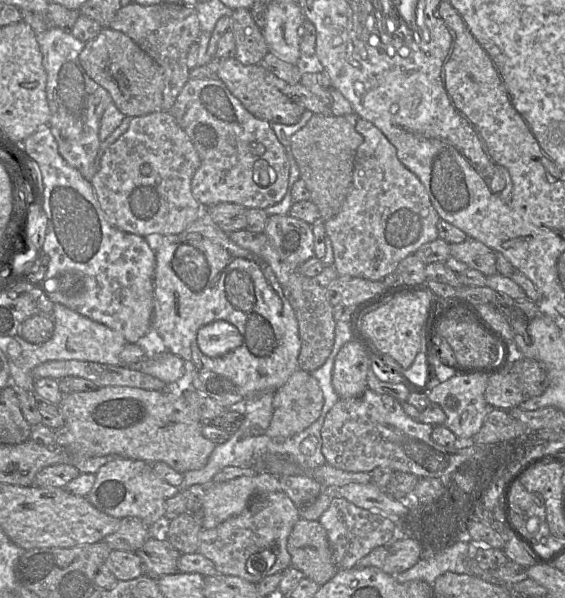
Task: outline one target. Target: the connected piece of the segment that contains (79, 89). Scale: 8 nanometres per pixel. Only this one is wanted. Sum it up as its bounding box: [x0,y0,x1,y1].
[37,26,112,183]

